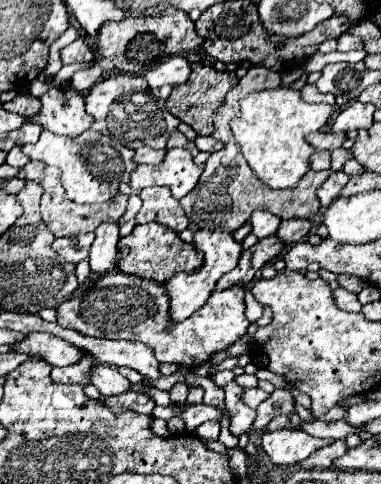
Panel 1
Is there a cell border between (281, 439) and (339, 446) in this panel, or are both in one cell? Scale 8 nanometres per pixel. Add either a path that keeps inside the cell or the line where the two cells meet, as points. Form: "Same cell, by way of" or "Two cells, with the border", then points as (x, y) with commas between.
Two cells, with the border (294, 466), (297, 463), (307, 460), (313, 453), (316, 453), (318, 450), (320, 450), (320, 448), (324, 448), (324, 446), (332, 444), (333, 440)

